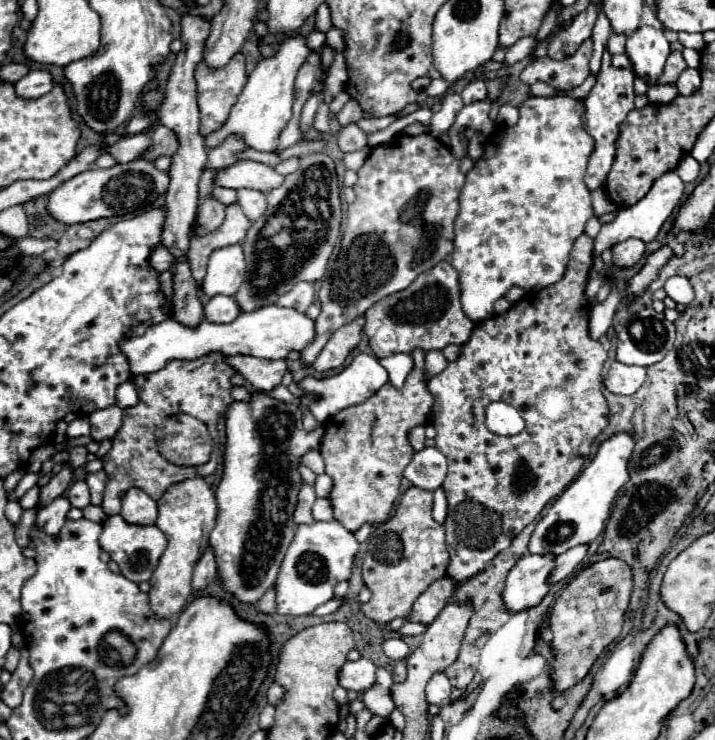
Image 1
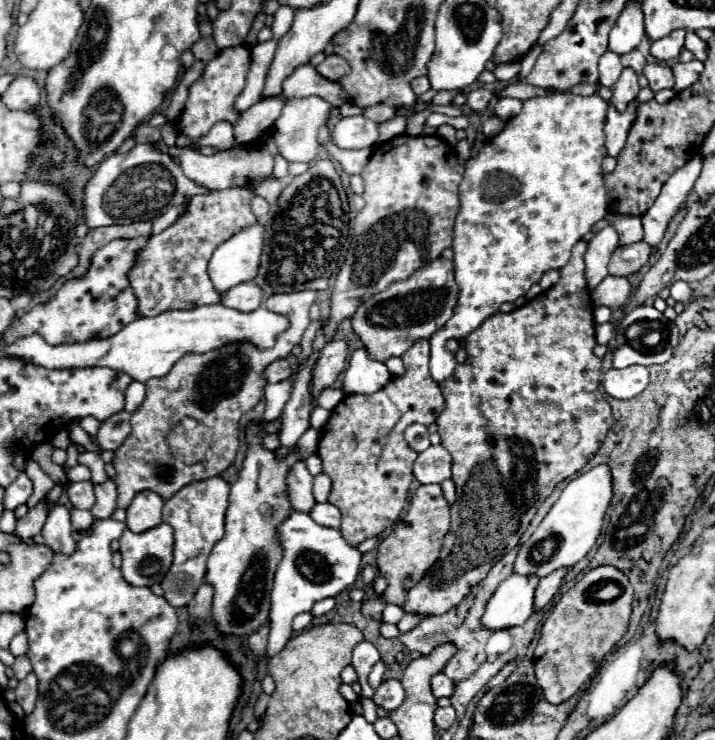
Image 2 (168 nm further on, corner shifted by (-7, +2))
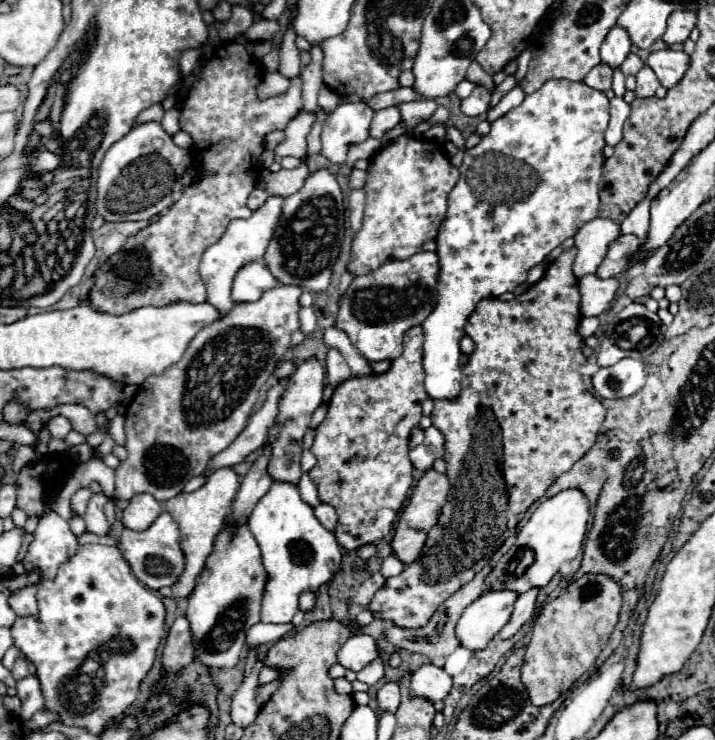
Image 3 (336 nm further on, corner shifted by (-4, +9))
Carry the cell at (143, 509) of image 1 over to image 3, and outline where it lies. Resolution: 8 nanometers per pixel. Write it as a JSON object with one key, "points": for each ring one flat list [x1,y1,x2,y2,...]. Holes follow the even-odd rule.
{"points":[[138,493,130,499,128,507,122,513,122,523,128,529,144,531,148,529,154,519,162,513,162,503,156,501,150,493]]}

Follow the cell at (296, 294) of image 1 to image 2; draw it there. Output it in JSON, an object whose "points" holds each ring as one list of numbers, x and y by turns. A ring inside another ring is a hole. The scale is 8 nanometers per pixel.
{"points":[[303,290,293,294,273,294,269,296,263,306,271,312,283,314,289,318,289,328,277,336,275,346,261,350,255,344,249,344,247,340,225,344,221,348,215,348,213,352,203,352,201,356,183,356,169,376,163,376,161,380,149,380,145,382,145,400,143,404,131,414,131,434,125,438,125,442,115,452,113,466,117,470,115,484,117,484,117,506,127,508,137,492,151,490,159,494,161,498,169,500,175,492,179,492,183,486,205,480,211,476,219,476,225,468,229,468,235,460,235,454,239,450,239,422,245,412,253,410,257,402,263,398,263,388,267,384,265,380,265,368,279,358,287,358,301,342,301,336,305,328,309,326,309,308,315,302,317,292],[199,414,199,422,213,428,213,444,209,448,209,456,197,464,185,464,183,460,175,458,167,444,167,434,175,426,177,418]]}

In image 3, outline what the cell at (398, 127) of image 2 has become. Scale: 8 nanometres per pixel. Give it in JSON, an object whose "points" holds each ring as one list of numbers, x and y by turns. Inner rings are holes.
{"points":[[422,99,422,101,412,101,412,103,402,103,402,105,398,105,401,114,401,123,382,138,382,146,400,135,411,135,418,123,424,121,424,119,428,119,428,117,436,111,436,107,438,107,438,105,436,105,436,101,432,101,432,99]]}

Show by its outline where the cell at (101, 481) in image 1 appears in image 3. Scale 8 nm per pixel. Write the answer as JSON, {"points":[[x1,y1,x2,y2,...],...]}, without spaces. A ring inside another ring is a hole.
{"points":[[94,493,88,509,84,513,84,521,86,521,86,531,94,533,94,535,106,535,108,533,108,521,104,517,104,505,106,501,110,501,104,493]]}

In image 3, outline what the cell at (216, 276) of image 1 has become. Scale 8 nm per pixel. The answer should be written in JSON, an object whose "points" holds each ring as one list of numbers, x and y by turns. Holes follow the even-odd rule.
{"points":[[268,197,266,203,256,209,252,213,252,217,248,219,234,219,230,221,230,225,226,227,224,235,218,239,218,243,210,245,204,255,202,255,202,263,200,263,200,275,206,283,206,289,208,289,208,299,220,313,228,313,234,303,230,299,230,289,232,289,232,281,236,277,236,273,252,263,252,261,258,261,262,259,264,251,266,251,266,245,274,233,274,225,278,223,278,217,280,217,280,211,282,211,282,197]]}

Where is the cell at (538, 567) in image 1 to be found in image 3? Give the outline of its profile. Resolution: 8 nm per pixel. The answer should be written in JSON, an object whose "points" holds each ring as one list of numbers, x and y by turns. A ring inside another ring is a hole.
{"points":[[502,589,486,591,462,613,456,625,456,637,468,649,484,649,492,637,510,621,520,593]]}

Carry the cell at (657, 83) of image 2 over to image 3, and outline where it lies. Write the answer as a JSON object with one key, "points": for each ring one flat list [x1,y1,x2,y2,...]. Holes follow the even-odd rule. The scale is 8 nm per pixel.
{"points":[[644,65,638,71,636,81,638,81,638,85,636,85,636,97,652,97,656,93,656,89,660,87,660,81,658,81,656,73,648,65]]}

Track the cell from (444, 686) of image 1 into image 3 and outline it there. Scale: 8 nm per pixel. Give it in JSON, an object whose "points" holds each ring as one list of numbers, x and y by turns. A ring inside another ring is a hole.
{"points":[[428,663,412,673,410,689,412,695,422,695,430,701,442,701,452,689,452,677,444,669]]}

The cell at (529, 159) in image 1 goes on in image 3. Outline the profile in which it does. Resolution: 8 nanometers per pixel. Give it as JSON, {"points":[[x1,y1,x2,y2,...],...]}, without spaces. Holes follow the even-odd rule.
{"points":[[552,79,546,81,536,93,526,95,526,99,514,107,512,111,508,111,506,115,502,115,500,119,496,119,492,123,492,129,488,135,484,135,480,139,480,143,472,149,466,149,464,153,464,161,460,165,460,179,454,185,454,189,448,195,448,213,446,219,442,221,440,229,438,229,438,237,436,237,436,253,440,259,440,273,438,273,438,305,434,307,434,311,430,313,430,317,422,323,424,329,424,373,426,373,426,393,432,399,454,399,460,393,460,381,462,381,462,373,460,373,460,339,464,337,464,325,466,319,472,315,472,311,476,309,476,305,482,299,488,297,498,297,506,291,514,291,518,285,522,285,526,281,528,271,542,263,546,259,546,255,550,251,554,251,556,247,560,247,568,237,574,237,576,231,598,217,598,205,600,205,600,197,598,197,598,183,600,183,600,175,602,175,602,165,604,165,604,155,602,149,606,145,604,141,604,131,608,127,608,97,602,91,596,91,584,83,574,83,574,81,566,81,566,79]]}

